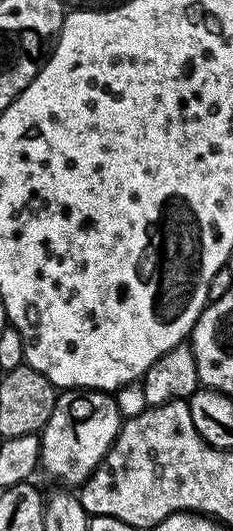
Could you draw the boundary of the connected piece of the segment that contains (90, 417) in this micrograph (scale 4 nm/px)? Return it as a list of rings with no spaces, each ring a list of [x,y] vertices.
[[[73,388],[56,395],[55,409],[43,427],[39,441],[42,471],[47,471],[63,486],[79,486],[91,477],[91,471],[107,459],[107,451],[117,438],[121,417],[114,395],[92,388]]]

